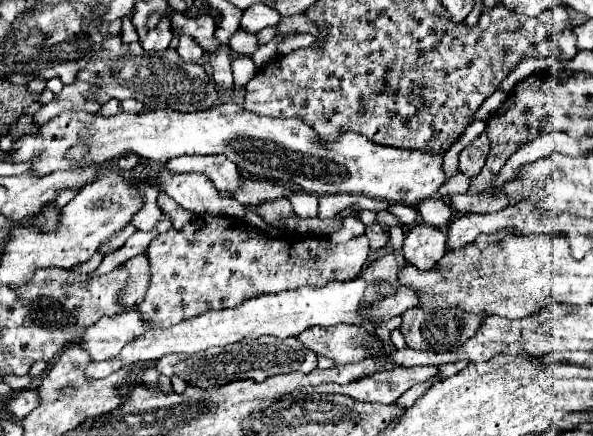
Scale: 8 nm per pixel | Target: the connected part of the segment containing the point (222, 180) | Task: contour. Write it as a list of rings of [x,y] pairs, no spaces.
[[[180,155],[164,163],[170,173],[204,173],[208,175],[218,191],[234,193],[240,185],[242,173],[238,167],[222,155]]]

